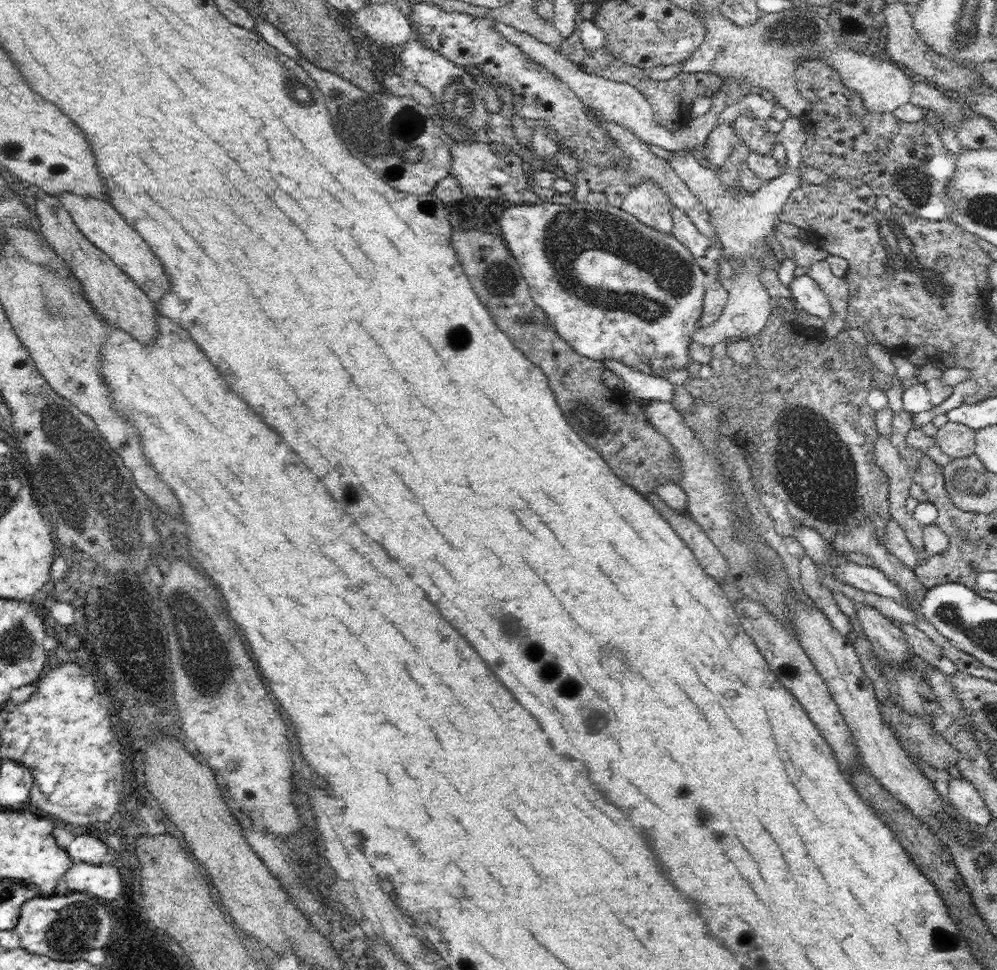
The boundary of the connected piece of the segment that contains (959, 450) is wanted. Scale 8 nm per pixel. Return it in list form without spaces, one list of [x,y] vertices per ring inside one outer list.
[[[948,421],[937,430],[934,440],[952,459],[966,458],[975,453],[976,429],[964,423]]]

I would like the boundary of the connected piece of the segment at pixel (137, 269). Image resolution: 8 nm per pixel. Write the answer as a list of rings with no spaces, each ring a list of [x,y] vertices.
[[[61,192],[57,197],[74,219],[79,231],[94,246],[105,252],[120,270],[132,277],[152,302],[156,303],[166,296],[170,284],[168,284],[168,276],[162,268],[162,262],[152,254],[148,244],[140,238],[136,229],[122,218],[109,200],[78,195],[74,192]]]

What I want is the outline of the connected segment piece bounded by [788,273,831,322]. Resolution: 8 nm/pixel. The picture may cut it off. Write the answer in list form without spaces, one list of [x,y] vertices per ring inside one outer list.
[[[807,273],[795,276],[788,285],[792,300],[798,309],[820,317],[823,322],[831,316],[830,300],[819,284]]]

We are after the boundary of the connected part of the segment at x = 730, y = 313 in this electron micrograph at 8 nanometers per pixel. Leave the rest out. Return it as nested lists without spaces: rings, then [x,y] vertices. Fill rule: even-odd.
[[[788,116],[783,121],[783,126],[778,133],[778,139],[786,149],[788,163],[785,171],[769,182],[763,182],[761,187],[754,192],[742,190],[737,195],[726,191],[726,183],[722,183],[716,175],[714,168],[704,167],[700,160],[693,154],[678,157],[671,154],[668,159],[670,165],[678,173],[678,176],[687,184],[687,187],[695,194],[695,197],[706,207],[709,219],[717,232],[718,242],[723,249],[724,258],[729,260],[732,256],[739,258],[741,266],[730,262],[734,269],[731,284],[728,286],[729,297],[721,315],[714,323],[709,325],[698,324],[695,332],[691,335],[694,342],[702,346],[712,348],[720,341],[748,339],[749,336],[760,333],[765,324],[772,318],[774,299],[760,282],[762,274],[763,250],[766,248],[766,237],[775,231],[779,222],[779,214],[791,192],[802,184],[802,170],[805,164],[801,156],[802,146],[805,144],[807,132],[805,118]]]

